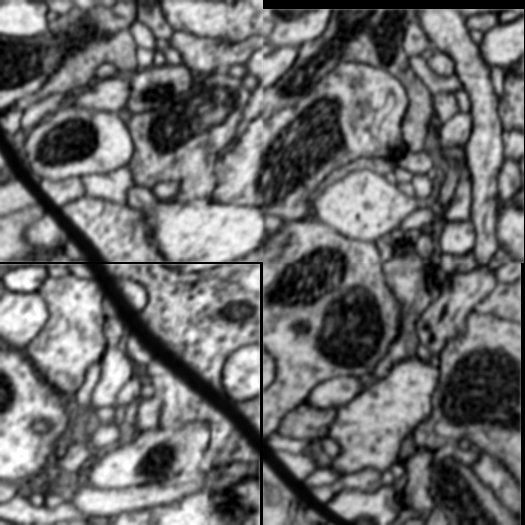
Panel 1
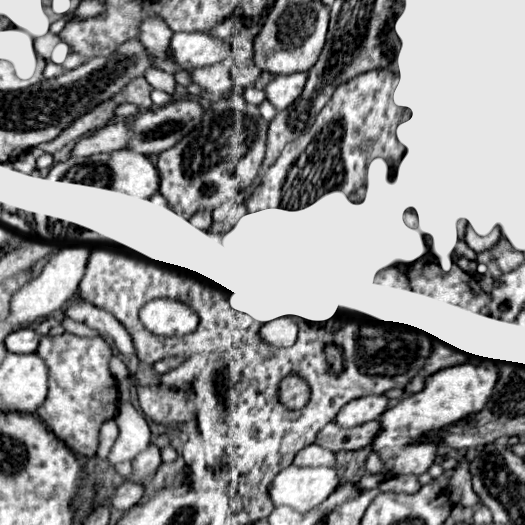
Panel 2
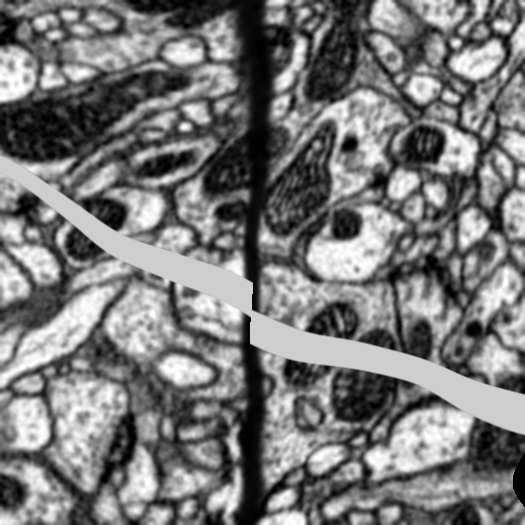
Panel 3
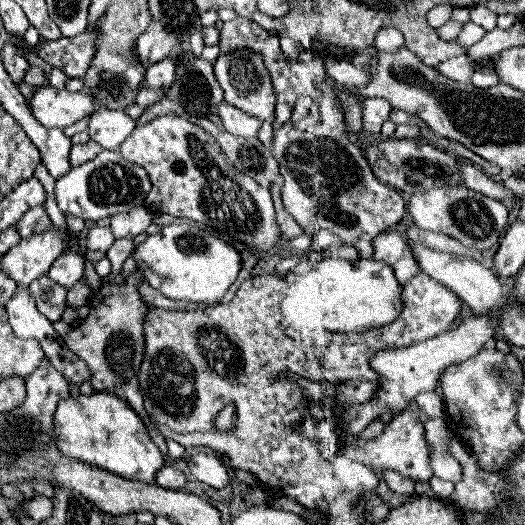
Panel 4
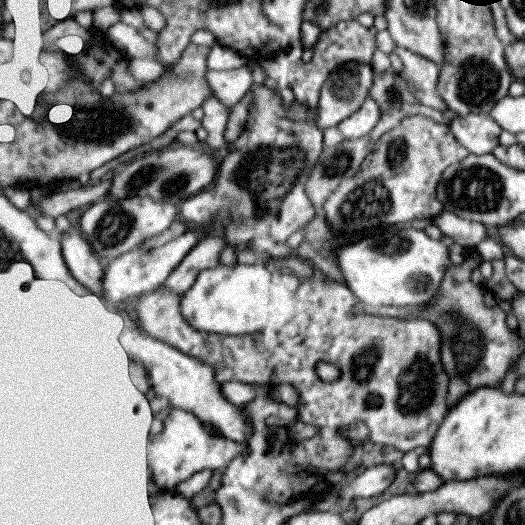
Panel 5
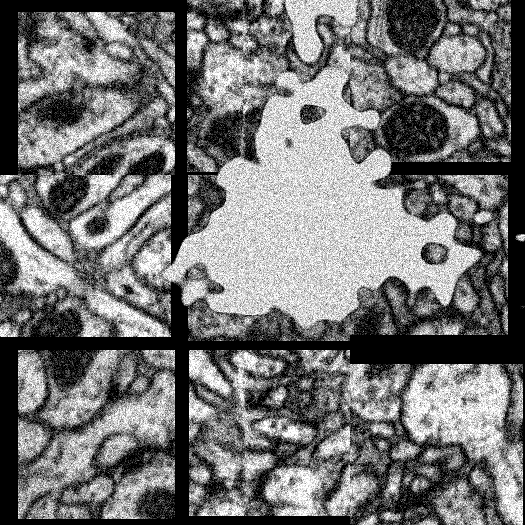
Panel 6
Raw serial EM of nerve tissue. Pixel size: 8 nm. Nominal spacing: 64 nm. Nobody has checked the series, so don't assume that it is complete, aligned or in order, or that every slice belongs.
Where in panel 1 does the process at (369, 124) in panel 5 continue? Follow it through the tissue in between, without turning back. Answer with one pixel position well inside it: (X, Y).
(267, 71)

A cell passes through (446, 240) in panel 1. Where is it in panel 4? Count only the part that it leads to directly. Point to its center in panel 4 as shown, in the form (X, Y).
(68, 268)

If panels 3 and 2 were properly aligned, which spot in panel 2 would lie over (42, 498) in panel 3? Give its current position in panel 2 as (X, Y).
(38, 459)

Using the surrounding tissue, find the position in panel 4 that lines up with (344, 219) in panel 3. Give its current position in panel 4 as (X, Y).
(189, 238)

